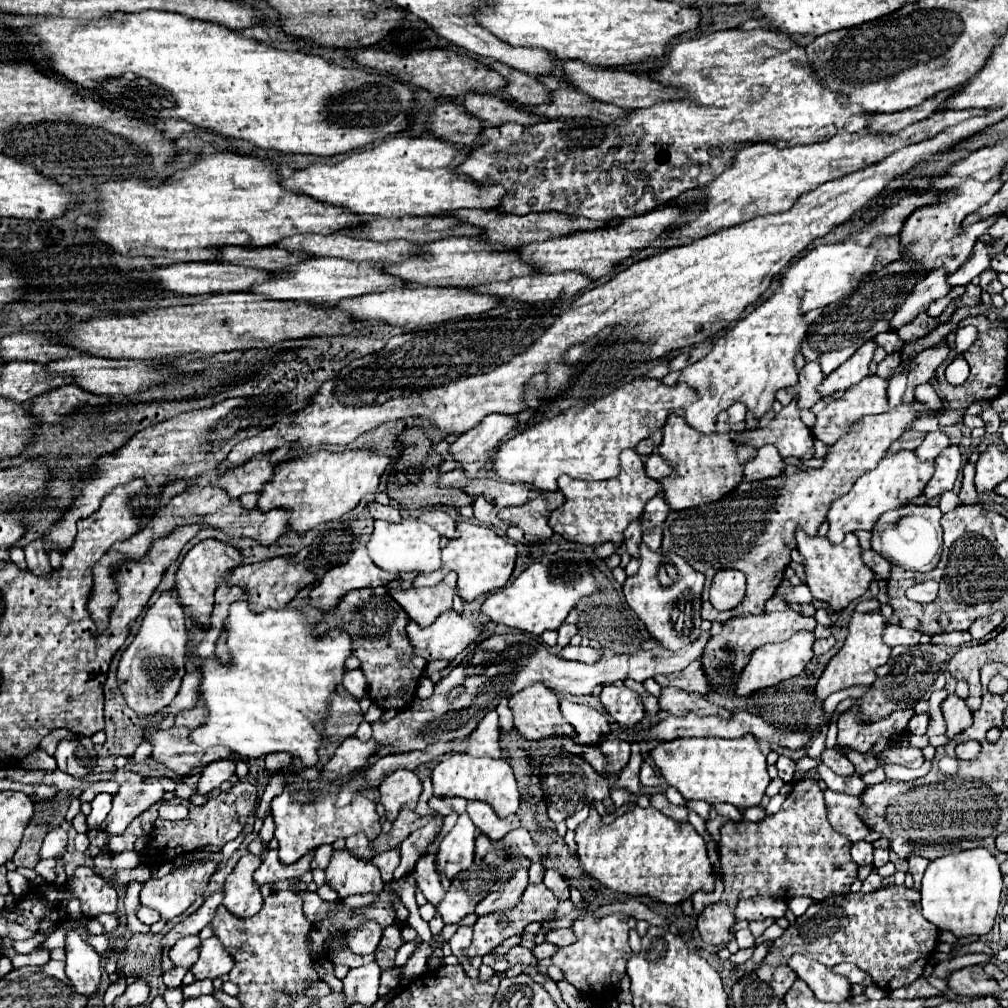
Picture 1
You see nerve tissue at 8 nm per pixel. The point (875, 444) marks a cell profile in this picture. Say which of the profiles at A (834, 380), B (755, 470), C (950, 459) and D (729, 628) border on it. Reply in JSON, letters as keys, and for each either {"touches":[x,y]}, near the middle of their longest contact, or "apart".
{"A":"apart","B":{"touches":[764,479]},"C":"apart","D":{"touches":[743,613]}}

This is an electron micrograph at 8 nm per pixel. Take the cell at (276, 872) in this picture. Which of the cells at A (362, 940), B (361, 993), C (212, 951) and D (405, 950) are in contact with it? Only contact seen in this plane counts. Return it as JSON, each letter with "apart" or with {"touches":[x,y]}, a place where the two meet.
{"A":"apart","B":"apart","C":"apart","D":"apart"}

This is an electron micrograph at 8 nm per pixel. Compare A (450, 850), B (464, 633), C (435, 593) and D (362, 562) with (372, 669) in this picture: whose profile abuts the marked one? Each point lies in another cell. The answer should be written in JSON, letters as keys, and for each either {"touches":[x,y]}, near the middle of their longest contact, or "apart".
{"A":"apart","B":{"touches":[413,645]},"C":{"touches":[399,603]},"D":{"touches":[355,589]}}

